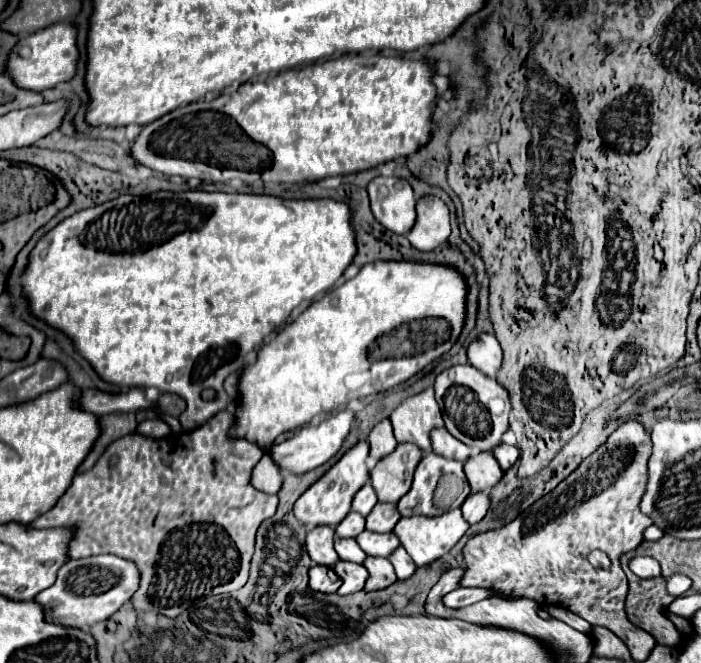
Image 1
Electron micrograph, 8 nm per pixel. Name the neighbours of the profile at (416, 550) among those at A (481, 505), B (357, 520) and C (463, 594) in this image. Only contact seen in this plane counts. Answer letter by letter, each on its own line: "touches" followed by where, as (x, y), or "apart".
A: touches (463, 515)
B: apart
C: apart

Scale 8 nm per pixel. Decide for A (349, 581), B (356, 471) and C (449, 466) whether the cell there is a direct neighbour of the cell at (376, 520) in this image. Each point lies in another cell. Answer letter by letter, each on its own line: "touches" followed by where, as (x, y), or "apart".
A: apart
B: apart
C: touches (398, 510)

